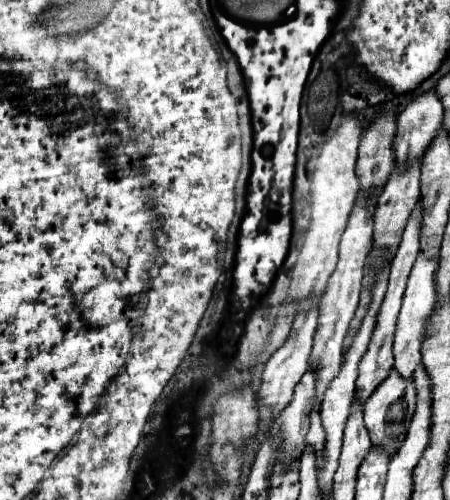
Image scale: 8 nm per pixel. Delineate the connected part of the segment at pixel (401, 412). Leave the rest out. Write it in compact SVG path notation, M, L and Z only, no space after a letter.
M391 371L391 375L377 387L377 391L363 405L365 427L371 435L373 447L379 447L379 449L387 451L389 457L393 457L395 451L399 451L399 445L403 445L403 439L407 435L407 427L409 427L409 421L413 417L413 411L415 411L413 379L399 379L399 375L395 375L395 371Z

